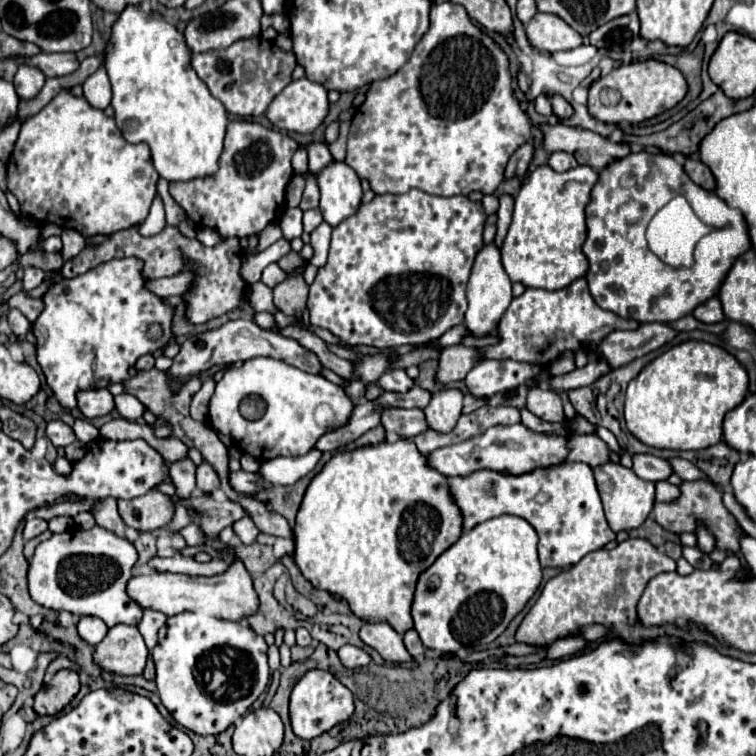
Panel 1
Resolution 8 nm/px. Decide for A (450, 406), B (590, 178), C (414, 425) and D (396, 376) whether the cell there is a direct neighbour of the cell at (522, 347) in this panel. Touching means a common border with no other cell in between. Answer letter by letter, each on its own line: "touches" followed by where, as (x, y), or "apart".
A: apart
B: touches (554, 289)
C: apart
D: apart

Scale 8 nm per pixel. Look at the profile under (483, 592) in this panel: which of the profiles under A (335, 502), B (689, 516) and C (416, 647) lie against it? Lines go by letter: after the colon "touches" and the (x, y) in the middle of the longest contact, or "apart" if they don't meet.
A: touches (423, 571)
B: apart
C: touches (419, 638)

